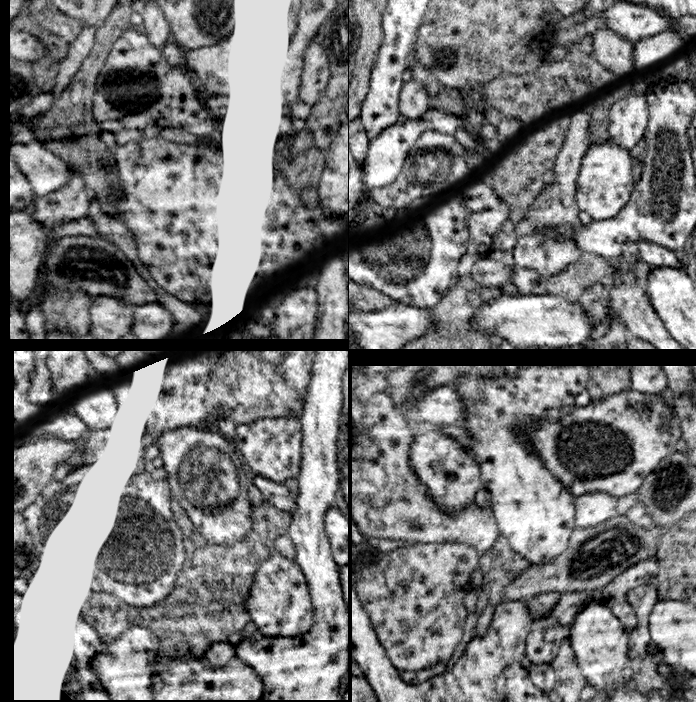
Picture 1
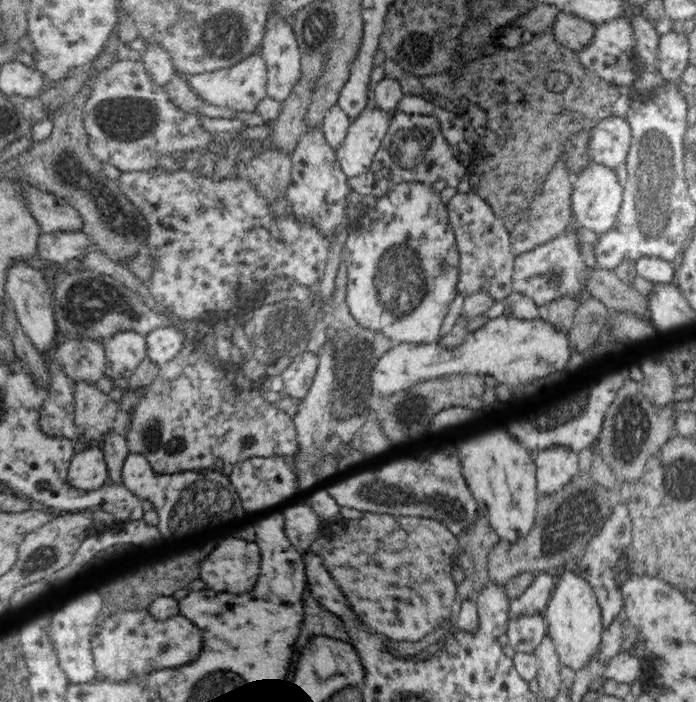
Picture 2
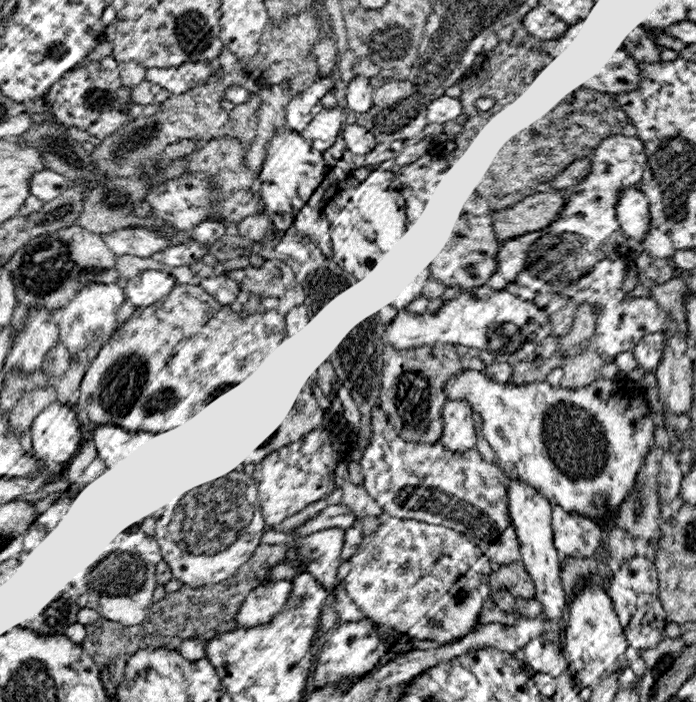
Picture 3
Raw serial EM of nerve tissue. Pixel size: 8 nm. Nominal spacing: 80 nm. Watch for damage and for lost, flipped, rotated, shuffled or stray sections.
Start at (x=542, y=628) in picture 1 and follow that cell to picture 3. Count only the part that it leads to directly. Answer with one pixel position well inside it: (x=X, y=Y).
(x=544, y=656)

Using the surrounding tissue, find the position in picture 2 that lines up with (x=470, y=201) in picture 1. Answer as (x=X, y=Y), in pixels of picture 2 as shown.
(x=466, y=227)

